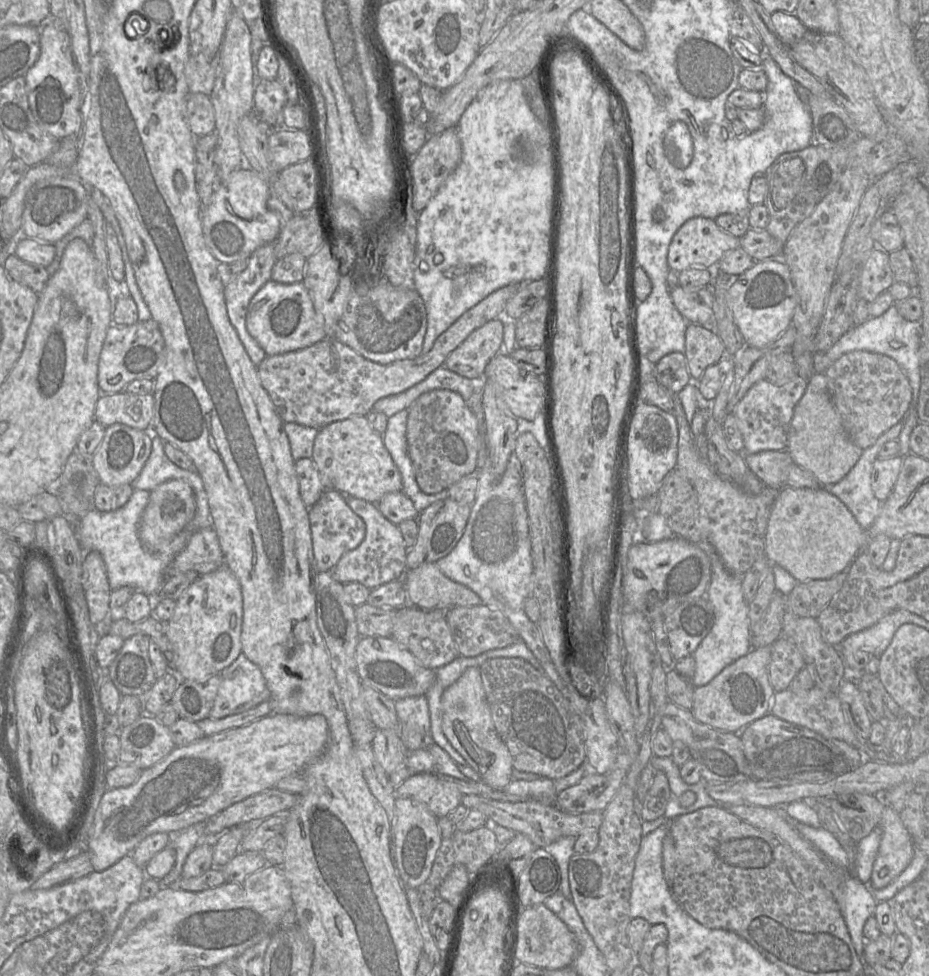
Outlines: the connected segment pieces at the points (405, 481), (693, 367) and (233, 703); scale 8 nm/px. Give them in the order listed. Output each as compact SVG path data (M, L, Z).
M407 409L401 410L388 418L387 428L383 434L383 442L401 474L401 491L411 499L415 509L420 514L431 504L447 499L450 495L447 489L437 494L426 494L420 490L408 455L406 440L407 418Z
M688 323L685 332L685 352L690 377L699 380L704 371L710 365L721 363L725 359L731 359L726 355L725 347L717 333L713 333L701 325Z
M243 652L220 675L221 683L208 716L211 719L245 712L270 699L261 669Z

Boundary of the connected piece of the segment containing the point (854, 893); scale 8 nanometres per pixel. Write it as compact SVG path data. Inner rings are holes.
M846 875L843 890L840 891L839 907L860 957L866 944L863 928L867 919L874 915L877 903L868 885L864 885L854 875Z

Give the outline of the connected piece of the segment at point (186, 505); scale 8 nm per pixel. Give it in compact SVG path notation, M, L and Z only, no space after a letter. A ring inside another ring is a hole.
M172 479L156 486L150 491L149 501L138 527L143 548L149 553L158 552L163 541L173 538L193 519L195 510L194 492L184 480Z

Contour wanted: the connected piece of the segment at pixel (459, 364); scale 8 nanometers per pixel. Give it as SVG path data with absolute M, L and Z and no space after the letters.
M497 317L471 332L449 354L444 366L471 381L482 381L486 365L500 352L502 339L502 317Z

